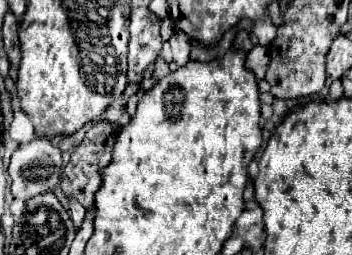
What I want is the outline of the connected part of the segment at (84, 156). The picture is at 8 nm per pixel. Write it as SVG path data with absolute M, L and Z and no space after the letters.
M99 122L99 124L95 124L91 130L87 130L83 142L75 148L75 152L71 154L69 164L63 168L63 174L61 174L61 188L63 188L63 194L65 194L69 200L81 202L89 214L95 214L93 196L97 194L99 184L101 184L99 170L101 170L101 166L107 166L107 164L111 162L113 144L115 144L115 138L117 138L117 132L119 132L119 130L121 130L121 126L119 126L119 124L113 124L113 122Z

